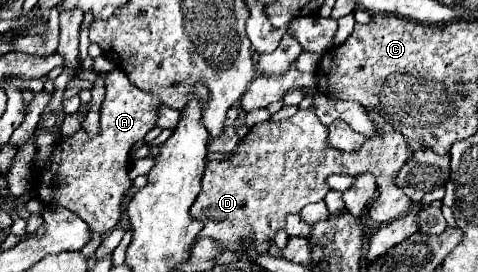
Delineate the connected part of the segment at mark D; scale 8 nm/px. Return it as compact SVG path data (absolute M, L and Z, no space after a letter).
M309 106L307 110L299 110L295 116L281 120L281 122L267 120L267 122L255 124L249 130L249 134L239 142L239 146L235 148L231 160L209 162L205 166L205 174L201 180L201 192L191 206L191 216L203 222L203 230L199 236L209 236L209 238L217 240L219 244L223 244L223 248L235 250L241 256L245 256L245 250L241 248L241 244L243 244L243 238L251 234L259 252L269 250L269 240L275 236L277 228L285 226L287 214L297 214L305 204L321 202L325 198L325 194L329 192L325 178L329 174L355 176L355 174L371 172L375 176L376 184L379 186L379 196L369 207L368 213L371 219L377 223L388 224L397 216L401 216L403 212L407 212L411 206L411 200L403 194L403 190L399 186L395 186L393 176L401 170L401 166L407 162L407 158L411 158L413 150L407 150L407 138L403 138L403 134L399 134L399 130L395 130L377 110L371 110L369 114L371 114L375 126L379 126L379 134L375 138L365 140L365 144L357 152L343 152L343 150L327 148L327 132L329 130L325 124L319 122L313 106Z

